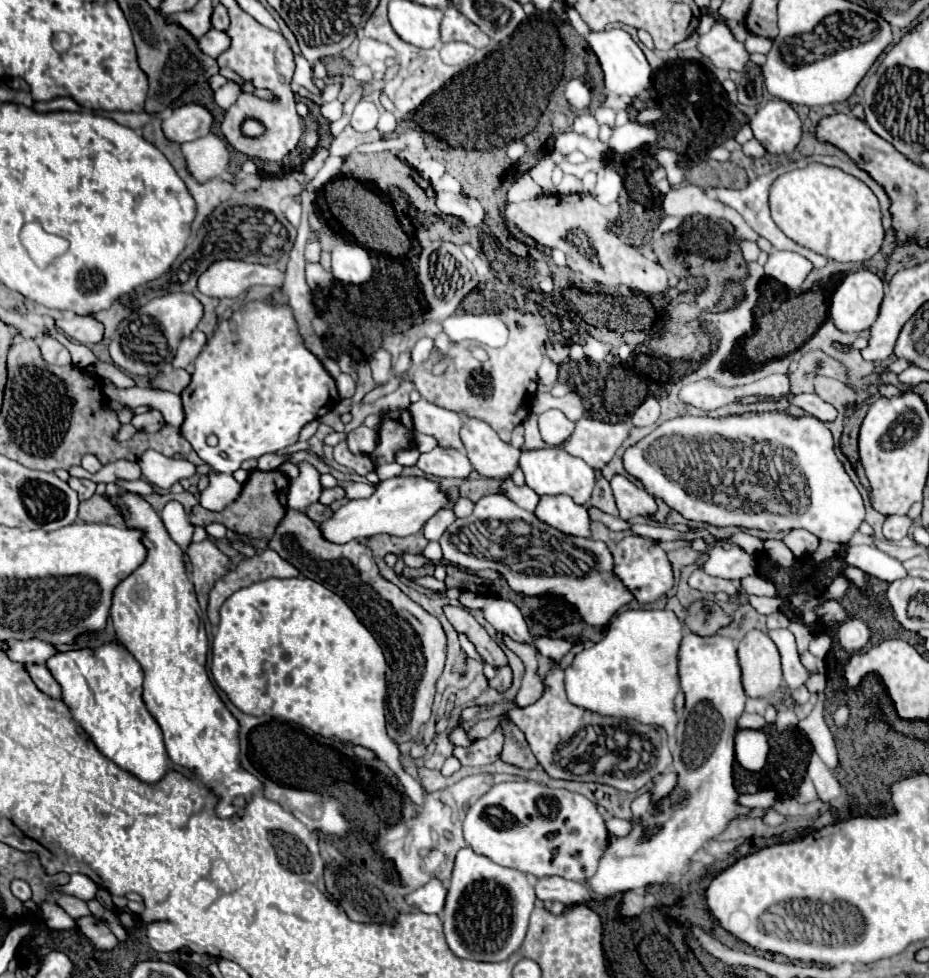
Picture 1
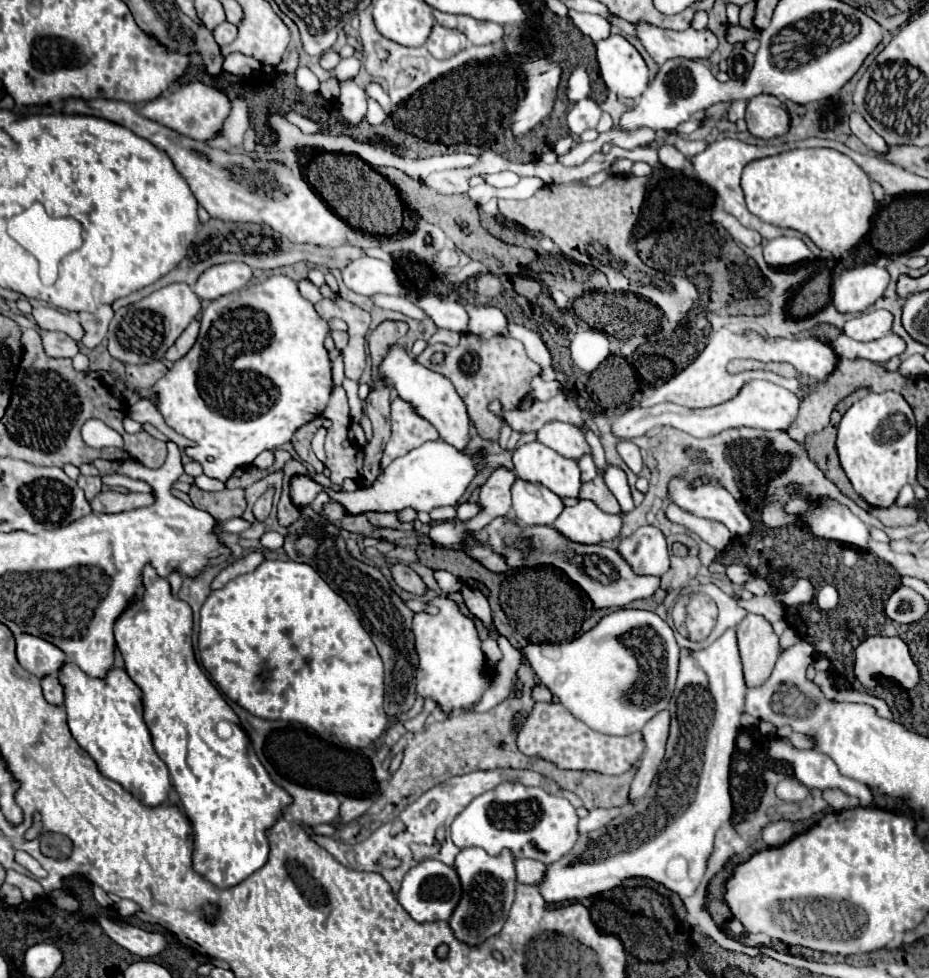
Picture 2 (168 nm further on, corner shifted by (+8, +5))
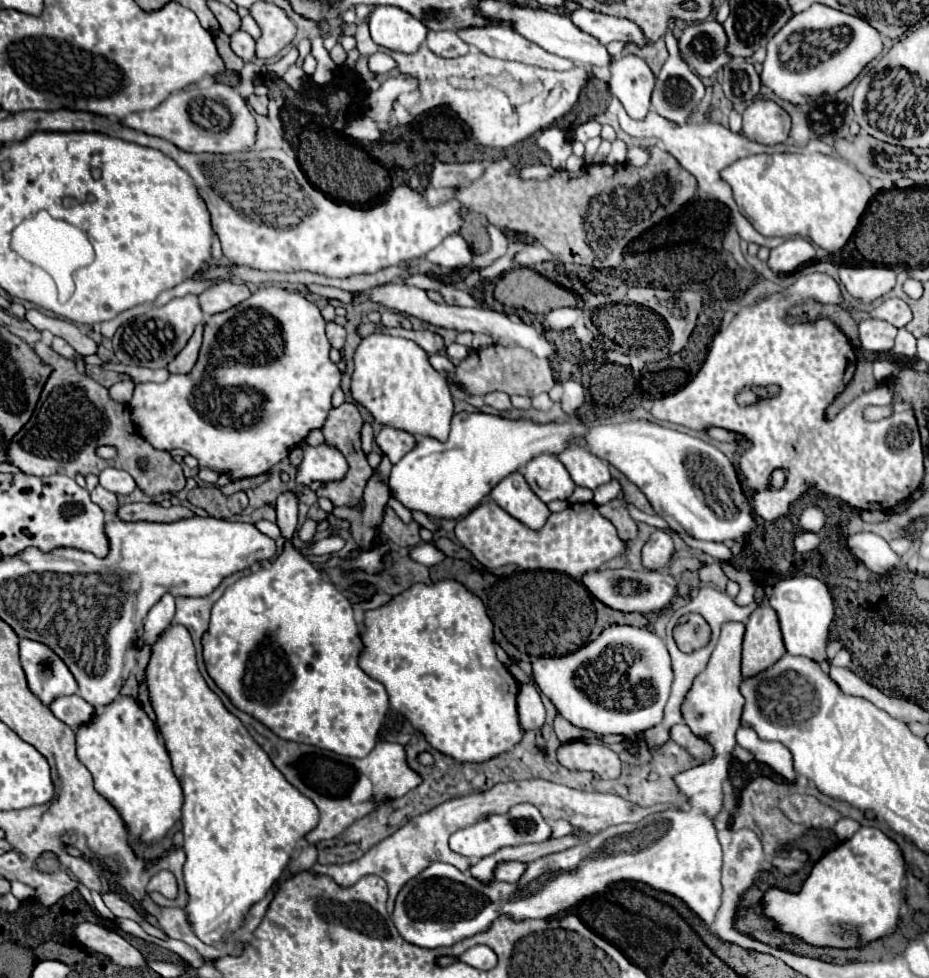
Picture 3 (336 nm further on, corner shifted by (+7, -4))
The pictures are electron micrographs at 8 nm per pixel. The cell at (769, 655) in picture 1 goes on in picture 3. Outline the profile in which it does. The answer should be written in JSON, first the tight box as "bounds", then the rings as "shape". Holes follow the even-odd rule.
{"bounds":[742,604,786,678],"shape":[[[770,604],[758,606],[746,620],[744,650],[742,650],[742,676],[750,678],[786,654],[778,614]]]}

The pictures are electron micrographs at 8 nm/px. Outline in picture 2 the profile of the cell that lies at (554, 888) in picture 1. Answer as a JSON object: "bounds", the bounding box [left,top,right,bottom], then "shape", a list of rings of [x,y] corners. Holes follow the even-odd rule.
{"bounds":[515,859,547,885],"shape":[[[517,859],[515,869],[519,883],[539,885],[539,881],[543,881],[543,869],[547,869],[547,865],[535,859]]]}

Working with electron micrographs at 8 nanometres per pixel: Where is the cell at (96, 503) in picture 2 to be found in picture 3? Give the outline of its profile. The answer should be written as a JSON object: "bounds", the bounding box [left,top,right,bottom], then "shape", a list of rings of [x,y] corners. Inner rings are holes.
{"bounds":[118,504,194,522],"shape":[[[124,504],[118,508],[118,518],[128,522],[176,522],[182,518],[190,518],[194,512],[184,506],[162,508],[158,504]]]}

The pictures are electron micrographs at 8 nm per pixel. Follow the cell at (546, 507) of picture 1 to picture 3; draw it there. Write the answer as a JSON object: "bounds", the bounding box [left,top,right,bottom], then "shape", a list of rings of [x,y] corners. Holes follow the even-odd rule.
{"bounds":[492,474,550,528],"shape":[[[510,474],[502,482],[498,482],[492,492],[492,500],[512,514],[516,520],[524,522],[528,528],[542,528],[546,518],[550,516],[548,506],[530,490],[528,482],[522,474]]]}

